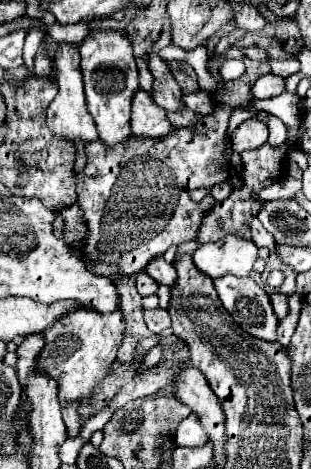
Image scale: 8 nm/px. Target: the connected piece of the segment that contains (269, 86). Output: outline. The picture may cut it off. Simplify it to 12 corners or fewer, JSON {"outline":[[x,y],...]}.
{"outline":[[264,75],[252,87],[256,99],[286,91],[278,75]]}

